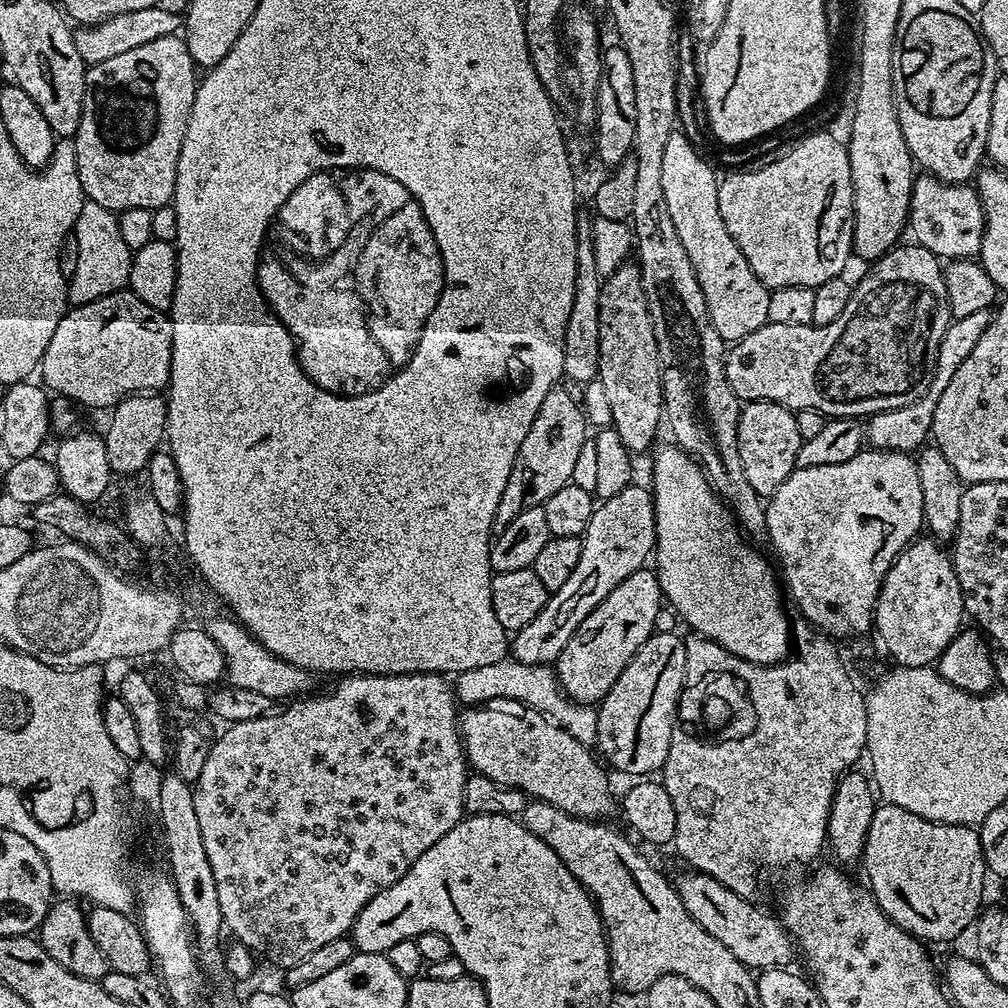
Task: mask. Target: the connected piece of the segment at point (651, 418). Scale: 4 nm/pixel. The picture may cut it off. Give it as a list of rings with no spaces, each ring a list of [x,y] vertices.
[[[625,262],[614,270],[614,274],[603,277],[598,294],[598,338],[598,378],[602,386],[606,386],[606,402],[610,402],[612,415],[611,427],[616,429],[622,446],[629,452],[647,453],[653,447],[656,430],[662,426],[664,386],[660,382],[660,351],[654,338],[654,322],[650,322],[639,263]]]

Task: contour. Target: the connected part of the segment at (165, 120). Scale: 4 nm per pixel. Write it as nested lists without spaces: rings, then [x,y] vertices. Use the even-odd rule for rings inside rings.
[[[179,35],[154,38],[154,42],[146,42],[146,46],[138,46],[134,50],[126,50],[126,54],[117,54],[115,58],[106,58],[106,62],[93,64],[85,71],[84,105],[82,106],[82,118],[78,122],[74,143],[76,145],[76,161],[78,162],[78,178],[82,182],[82,190],[87,199],[98,202],[98,206],[106,206],[110,211],[117,214],[125,212],[134,206],[154,209],[171,205],[176,171],[178,170],[178,154],[182,150],[182,138],[186,130],[188,115],[194,106],[197,83],[198,65],[192,61],[192,55],[188,49],[188,41]]]

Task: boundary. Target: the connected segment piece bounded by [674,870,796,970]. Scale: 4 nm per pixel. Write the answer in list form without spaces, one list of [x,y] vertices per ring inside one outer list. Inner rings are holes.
[[[695,870],[685,872],[679,880],[675,881],[674,887],[679,897],[682,898],[683,905],[686,906],[687,913],[708,934],[722,942],[732,954],[744,965],[752,970],[763,970],[765,968],[789,967],[793,958],[796,958],[796,947],[792,937],[785,931],[783,924],[777,917],[772,917],[760,909],[756,908],[747,897],[740,896],[730,890],[717,879],[710,878],[704,873]]]

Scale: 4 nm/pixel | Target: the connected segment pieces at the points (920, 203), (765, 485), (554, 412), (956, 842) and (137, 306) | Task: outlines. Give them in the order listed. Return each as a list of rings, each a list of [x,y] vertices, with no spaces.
[[[931,174],[917,175],[912,182],[908,222],[911,239],[938,258],[951,262],[979,257],[984,238],[984,211],[975,187],[945,184]]]
[[[749,400],[741,407],[738,418],[738,450],[746,482],[762,498],[771,496],[794,471],[796,455],[802,443],[793,409],[784,408],[769,400]]]
[[[564,386],[551,388],[542,398],[542,406],[538,406],[538,414],[534,414],[534,422],[530,422],[530,430],[526,430],[526,438],[522,438],[522,446],[514,458],[514,466],[510,470],[510,478],[506,482],[506,490],[502,490],[502,498],[498,502],[496,524],[503,526],[510,523],[515,516],[522,514],[527,508],[538,508],[545,504],[550,494],[558,494],[562,486],[571,481],[574,474],[574,462],[578,459],[578,452],[586,439],[586,421],[583,407],[564,389]]]
[[[881,803],[870,822],[868,837],[864,843],[862,865],[868,875],[866,881],[872,897],[880,908],[900,928],[921,941],[952,940],[968,927],[973,927],[981,911],[980,895],[984,892],[986,865],[984,851],[980,845],[980,834],[975,827],[966,824],[939,824],[910,814],[902,806]]]
[[[121,290],[114,294],[106,294],[102,298],[94,298],[94,302],[86,302],[69,307],[64,313],[62,322],[58,322],[58,327],[54,329],[54,334],[47,344],[46,350],[40,359],[40,367],[38,369],[39,379],[42,381],[43,387],[49,393],[55,394],[60,398],[67,398],[77,405],[85,404],[88,408],[105,408],[111,409],[125,396],[133,394],[152,394],[157,390],[164,390],[168,387],[168,379],[170,378],[170,358],[172,357],[172,322],[165,313],[154,310],[154,306],[146,306],[146,302],[142,302],[142,298],[138,298],[131,290]]]

